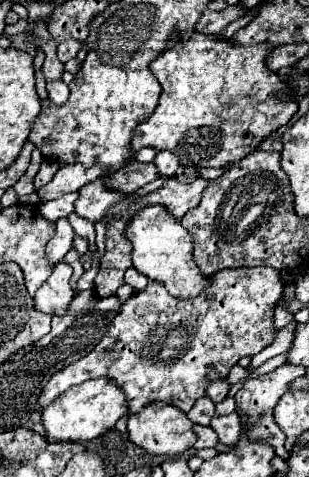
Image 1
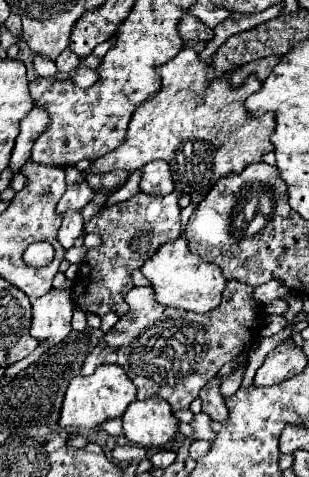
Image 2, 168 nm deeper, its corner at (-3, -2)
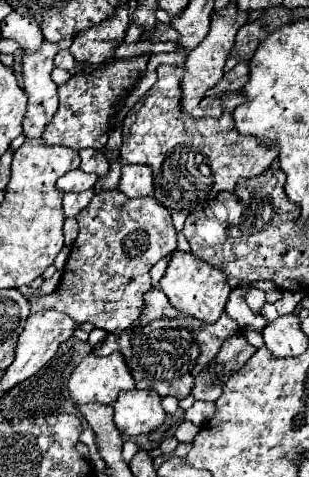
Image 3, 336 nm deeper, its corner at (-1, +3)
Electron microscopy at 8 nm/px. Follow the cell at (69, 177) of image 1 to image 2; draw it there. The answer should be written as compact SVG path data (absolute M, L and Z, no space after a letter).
M183 48L173 60L169 60L167 64L163 64L163 66L159 66L157 68L157 74L161 76L161 90L153 96L153 100L149 98L149 100L145 100L145 104L141 104L135 112L133 112L133 116L131 116L131 122L129 122L129 128L127 128L127 136L125 136L125 142L119 146L119 148L115 148L113 152L109 152L109 154L105 154L105 156L101 156L101 158L97 158L95 160L95 164L89 168L89 172L109 172L109 170L129 170L129 172L133 172L133 170L139 170L139 168L143 168L145 164L149 164L149 162L153 162L153 160L165 160L167 164L169 164L169 168L171 168L171 174L173 174L173 184L175 184L175 188L181 192L181 194L189 194L191 198L199 198L199 196L205 196L205 194L209 194L211 192L211 188L217 184L217 180L221 180L221 178L225 178L227 174L239 174L245 166L249 166L249 164L255 164L255 162L261 162L261 158L263 158L263 154L267 154L267 152L273 152L275 150L275 146L273 146L273 142L271 142L271 134L275 132L275 124L273 124L273 114L267 114L267 116L261 116L261 118L257 118L257 120L253 120L253 118L249 118L247 116L247 112L245 112L245 100L253 94L253 92L259 92L259 88L261 88L261 82L257 82L257 78L255 76L249 76L247 78L247 82L241 86L241 88L231 88L229 86L229 82L227 82L227 76L219 76L219 78L215 78L213 80L213 84L211 86L205 86L205 72L209 70L209 66L207 66L207 62L201 62L199 60L199 54L195 52L195 50L191 50L191 48Z

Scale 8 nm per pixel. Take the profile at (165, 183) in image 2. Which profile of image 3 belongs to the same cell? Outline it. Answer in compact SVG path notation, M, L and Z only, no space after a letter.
M123 165L123 175L119 181L119 191L127 197L147 197L153 193L153 175L151 167L143 165Z

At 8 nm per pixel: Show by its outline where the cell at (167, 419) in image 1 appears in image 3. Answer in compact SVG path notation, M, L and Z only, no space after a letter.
M131 389L123 391L113 405L115 425L123 435L137 437L147 435L163 425L165 411L161 407L161 397L157 391Z

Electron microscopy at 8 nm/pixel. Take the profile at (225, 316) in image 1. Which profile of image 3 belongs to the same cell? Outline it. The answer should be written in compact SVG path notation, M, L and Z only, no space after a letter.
M149 289L143 297L141 317L135 323L131 323L131 327L123 333L109 333L93 349L93 353L97 357L105 357L113 351L119 351L125 357L127 367L131 369L137 389L155 389L161 397L173 395L177 399L183 399L191 393L191 387L195 385L195 377L199 375L199 371L203 371L203 367L207 367L207 363L215 359L225 339L239 333L241 331L237 323L231 321L231 317L225 313L219 317L217 323L203 323L171 307L163 291Z

